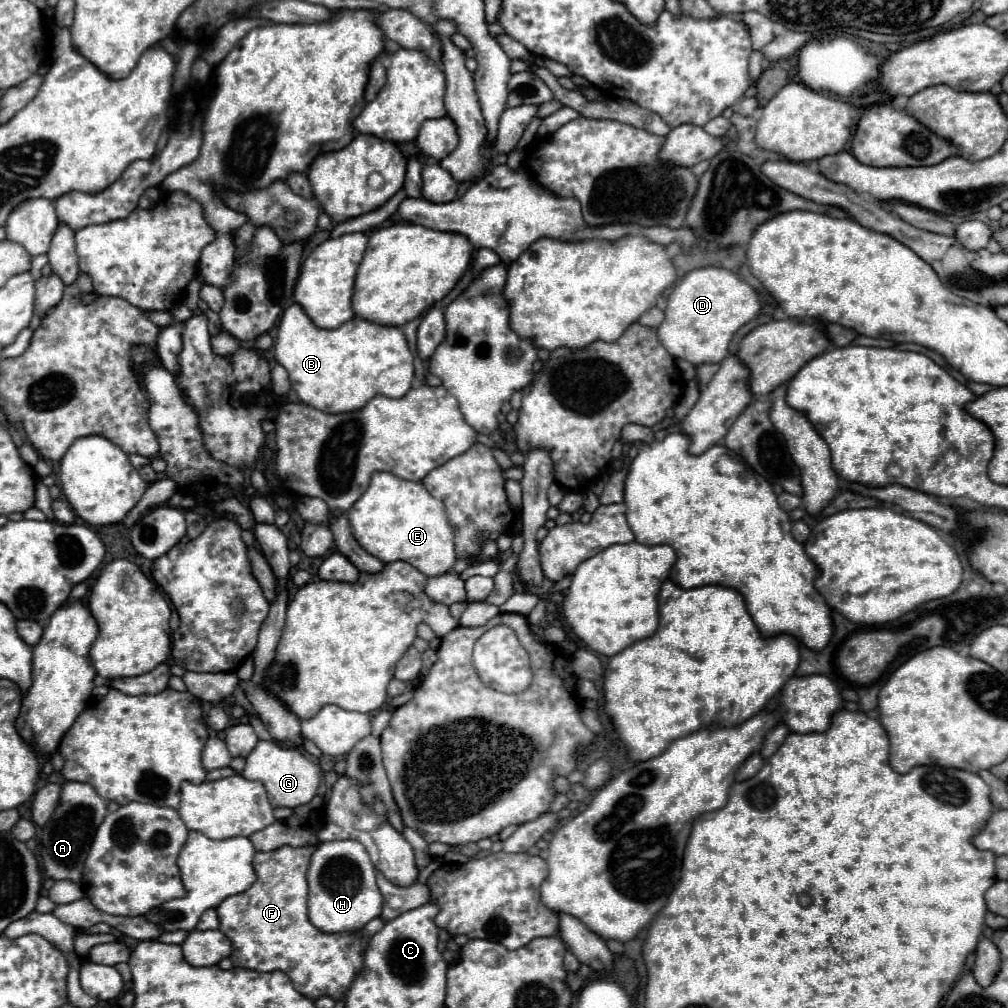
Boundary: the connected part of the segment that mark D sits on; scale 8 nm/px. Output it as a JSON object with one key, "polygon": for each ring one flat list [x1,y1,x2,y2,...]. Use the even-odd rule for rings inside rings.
{"polygon":[[719,267,693,269,671,291,663,325,657,327,657,337,675,359,685,359,693,365,719,363,727,355,733,333,755,319,759,309,759,295,735,273]]}

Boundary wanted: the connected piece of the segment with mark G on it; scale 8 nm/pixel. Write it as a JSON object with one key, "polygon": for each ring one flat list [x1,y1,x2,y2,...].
{"polygon":[[259,741,257,747,249,753,241,775,247,779,261,781,265,785,273,809,275,807,299,807,317,795,321,767,309,761,307,755,299,749,285,749,273,741]]}

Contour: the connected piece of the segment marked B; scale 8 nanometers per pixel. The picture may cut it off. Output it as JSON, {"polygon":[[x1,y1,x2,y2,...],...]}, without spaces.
{"polygon":[[291,305,285,309,281,321,279,321,277,330,277,339,274,343,274,355,275,360,279,361,287,373,289,373,289,379,291,379,291,389,297,393,299,401,305,403,305,405,311,405,315,409,323,409,323,413,351,413,351,409,363,409,363,405,367,405,367,401,379,393,383,393,385,397,403,397,403,393,407,393,407,389,411,389,411,383,413,383,413,355,409,351,409,345,405,341,405,335,401,329,397,327,381,327,381,325,375,325,375,323,369,323,369,321,363,321,363,319,351,319,347,323,343,323,341,327,337,329,319,329,313,325,313,321,305,315,305,311,299,307,299,305]]}

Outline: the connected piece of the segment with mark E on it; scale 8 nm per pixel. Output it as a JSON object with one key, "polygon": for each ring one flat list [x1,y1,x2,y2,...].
{"polygon":[[377,471,371,477,369,489,349,509,347,519,357,543,383,563,407,561,427,577,453,571,457,561,453,547,455,531,449,525,443,501,435,499,421,483]]}

